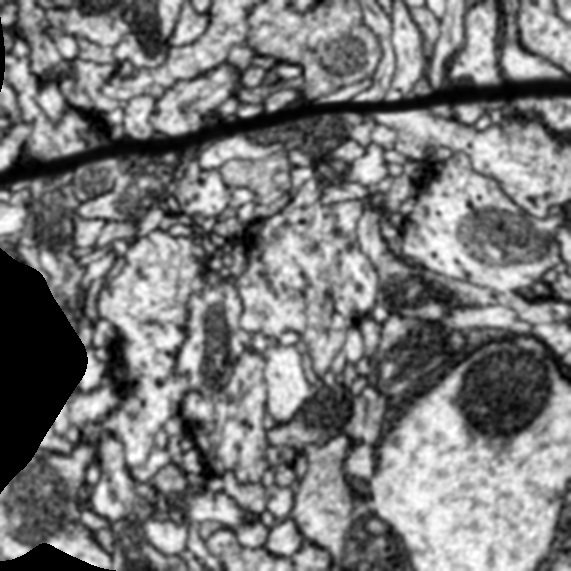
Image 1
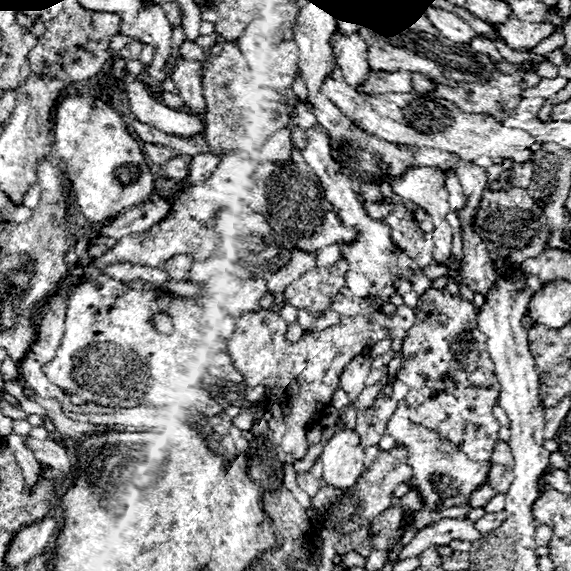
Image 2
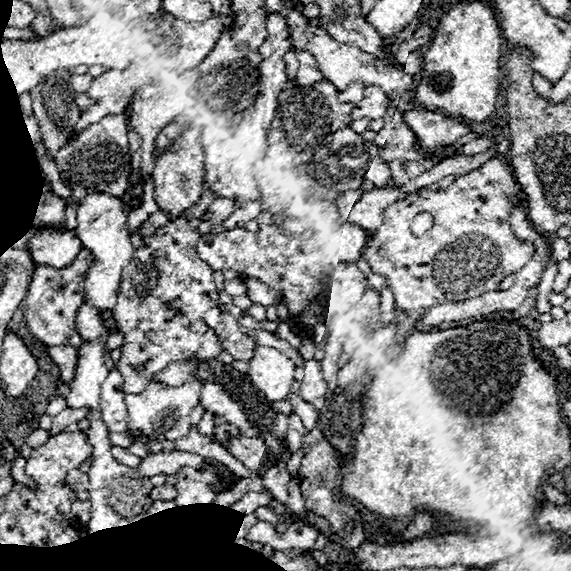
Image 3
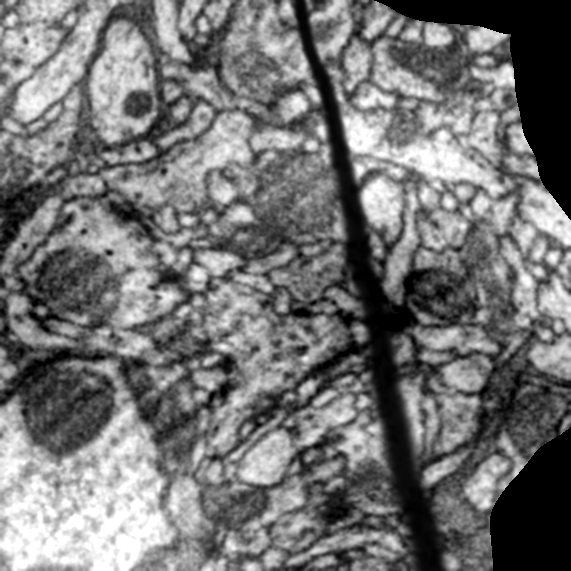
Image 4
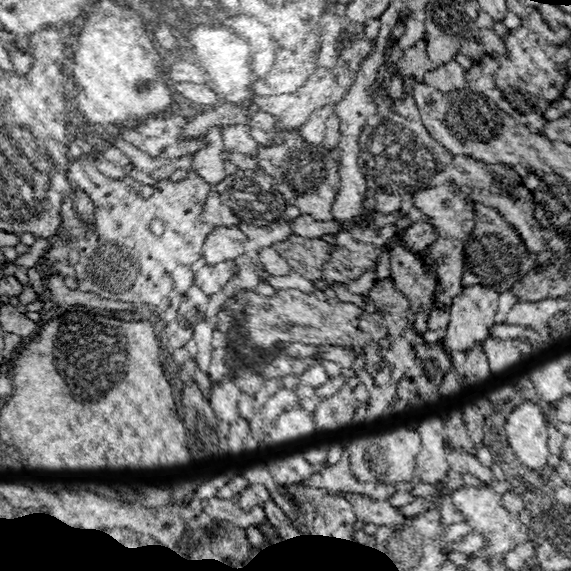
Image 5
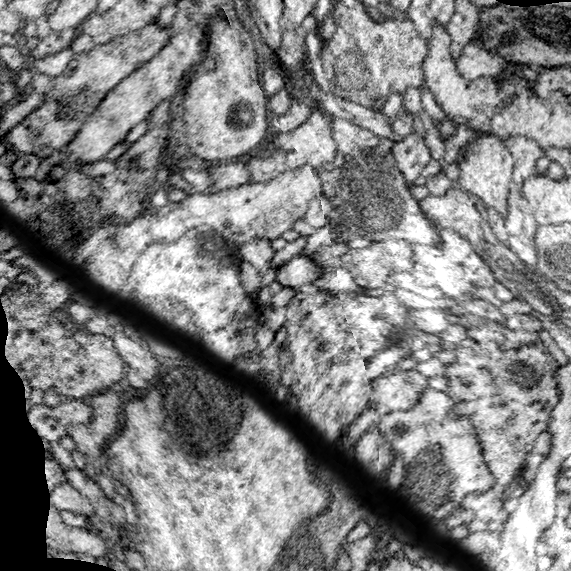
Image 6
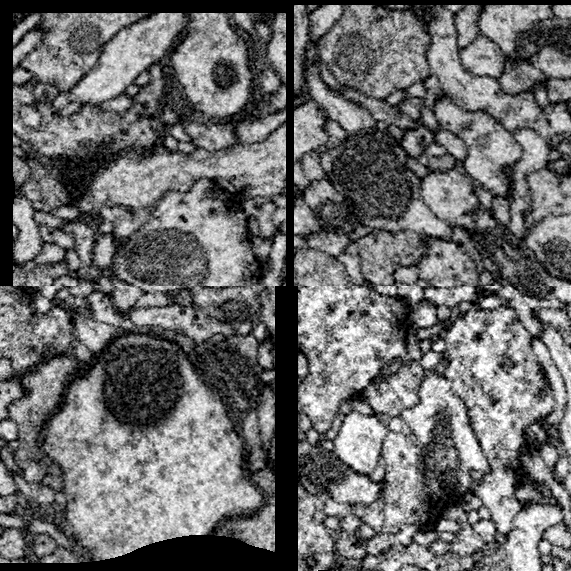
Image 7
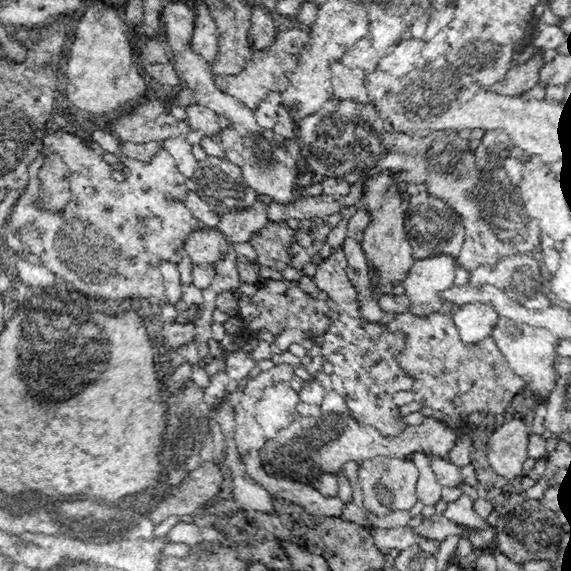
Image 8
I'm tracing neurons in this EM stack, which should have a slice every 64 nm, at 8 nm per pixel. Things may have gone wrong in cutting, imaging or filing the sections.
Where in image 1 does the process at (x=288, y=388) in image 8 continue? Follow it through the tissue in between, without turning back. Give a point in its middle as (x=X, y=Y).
(x=284, y=384)

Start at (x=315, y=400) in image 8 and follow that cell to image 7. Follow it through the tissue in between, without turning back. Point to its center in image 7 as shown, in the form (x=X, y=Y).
(x=348, y=332)

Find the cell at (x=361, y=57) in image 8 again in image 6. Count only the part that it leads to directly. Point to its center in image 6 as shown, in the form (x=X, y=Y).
(x=464, y=26)

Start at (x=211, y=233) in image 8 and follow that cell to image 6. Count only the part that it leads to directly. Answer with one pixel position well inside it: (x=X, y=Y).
(x=299, y=273)

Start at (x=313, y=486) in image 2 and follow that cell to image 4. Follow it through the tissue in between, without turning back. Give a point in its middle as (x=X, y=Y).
(x=215, y=475)

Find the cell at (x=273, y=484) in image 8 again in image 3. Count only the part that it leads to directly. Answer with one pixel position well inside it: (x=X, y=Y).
(x=250, y=452)

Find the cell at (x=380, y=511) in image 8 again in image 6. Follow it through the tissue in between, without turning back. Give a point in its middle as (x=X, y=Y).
(x=442, y=478)

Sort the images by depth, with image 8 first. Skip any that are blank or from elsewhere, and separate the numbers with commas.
8, 5, 3, 2, 4, 6, 7, 1

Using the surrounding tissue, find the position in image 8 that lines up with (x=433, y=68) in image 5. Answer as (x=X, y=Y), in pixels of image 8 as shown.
(x=386, y=54)

